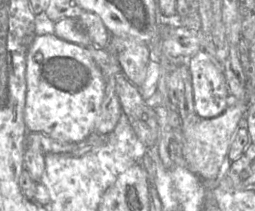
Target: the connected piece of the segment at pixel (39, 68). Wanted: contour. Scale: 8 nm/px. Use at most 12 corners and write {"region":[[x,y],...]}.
{"region":[[38,33],[24,122],[72,143],[93,133],[106,82],[87,47]]}

